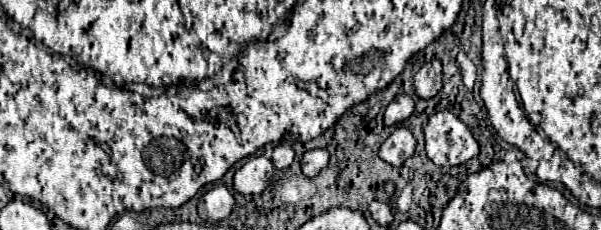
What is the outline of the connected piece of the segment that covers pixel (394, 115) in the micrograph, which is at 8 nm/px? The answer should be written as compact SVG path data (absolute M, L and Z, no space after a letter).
M399 94L385 110L385 124L395 126L395 124L407 120L413 114L413 110L415 110L413 98L409 94Z

